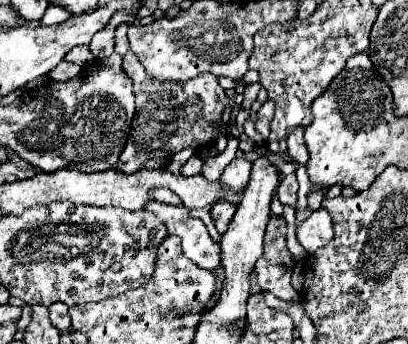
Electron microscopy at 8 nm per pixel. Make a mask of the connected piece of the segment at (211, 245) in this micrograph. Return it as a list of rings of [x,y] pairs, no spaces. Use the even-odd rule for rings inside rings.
[[[153,202],[147,204],[145,210],[157,214],[165,224],[169,234],[175,234],[181,238],[183,254],[193,260],[197,266],[205,270],[215,270],[221,264],[219,256],[219,244],[215,244],[207,232],[207,226],[189,214],[183,206]]]

